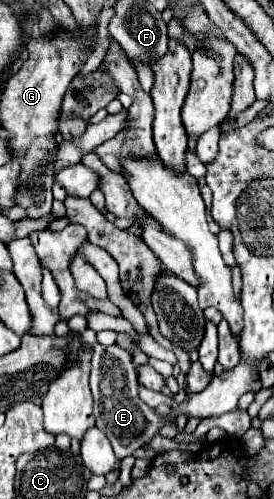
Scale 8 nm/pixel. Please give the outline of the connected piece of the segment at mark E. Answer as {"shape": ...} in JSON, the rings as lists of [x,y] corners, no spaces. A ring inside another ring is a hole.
{"shape":[[[83,331],[79,333],[81,339],[89,345],[93,345],[93,361],[91,361],[91,391],[93,391],[93,415],[97,421],[97,427],[107,435],[107,439],[113,445],[113,451],[117,459],[123,459],[131,455],[135,449],[143,447],[151,437],[159,433],[161,419],[159,415],[163,413],[161,409],[151,409],[145,405],[139,395],[137,395],[137,385],[131,385],[127,391],[127,365],[133,365],[131,353],[121,349],[119,345],[103,347],[97,343],[93,331]],[[105,401],[105,403],[103,403]]]}

